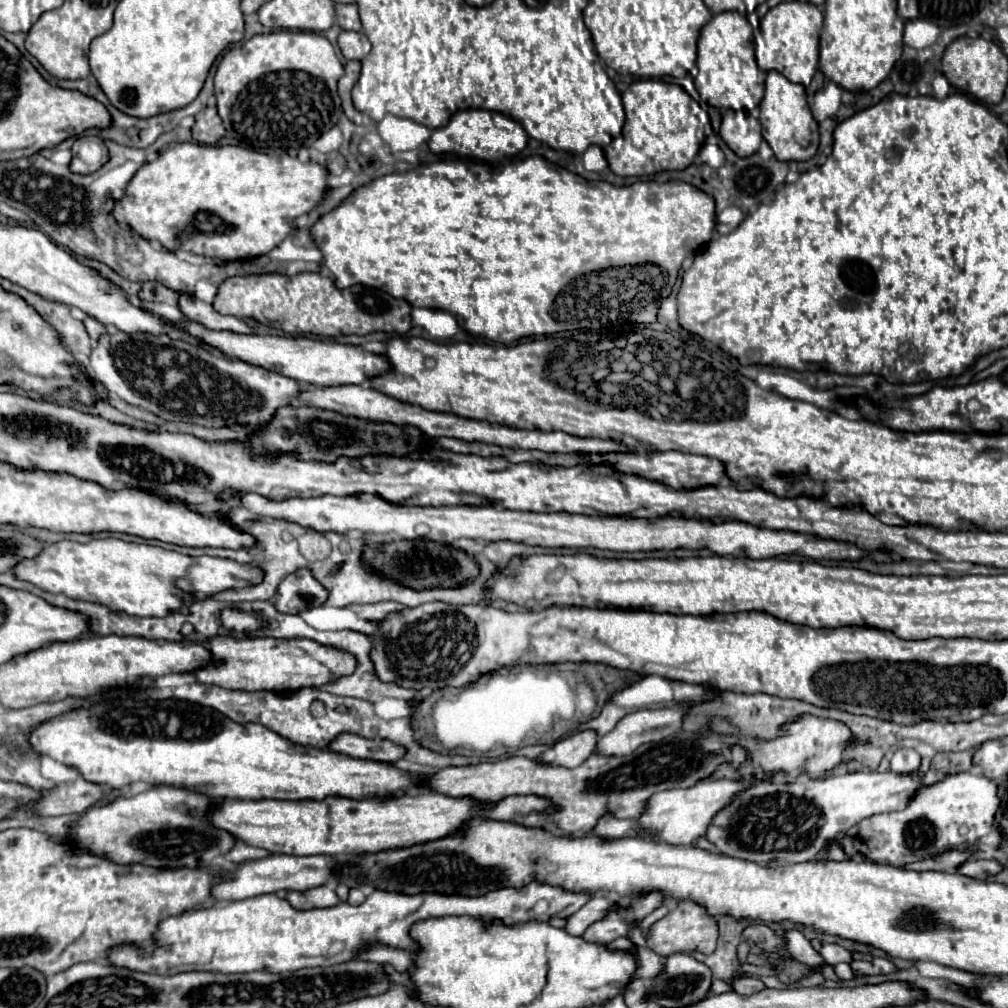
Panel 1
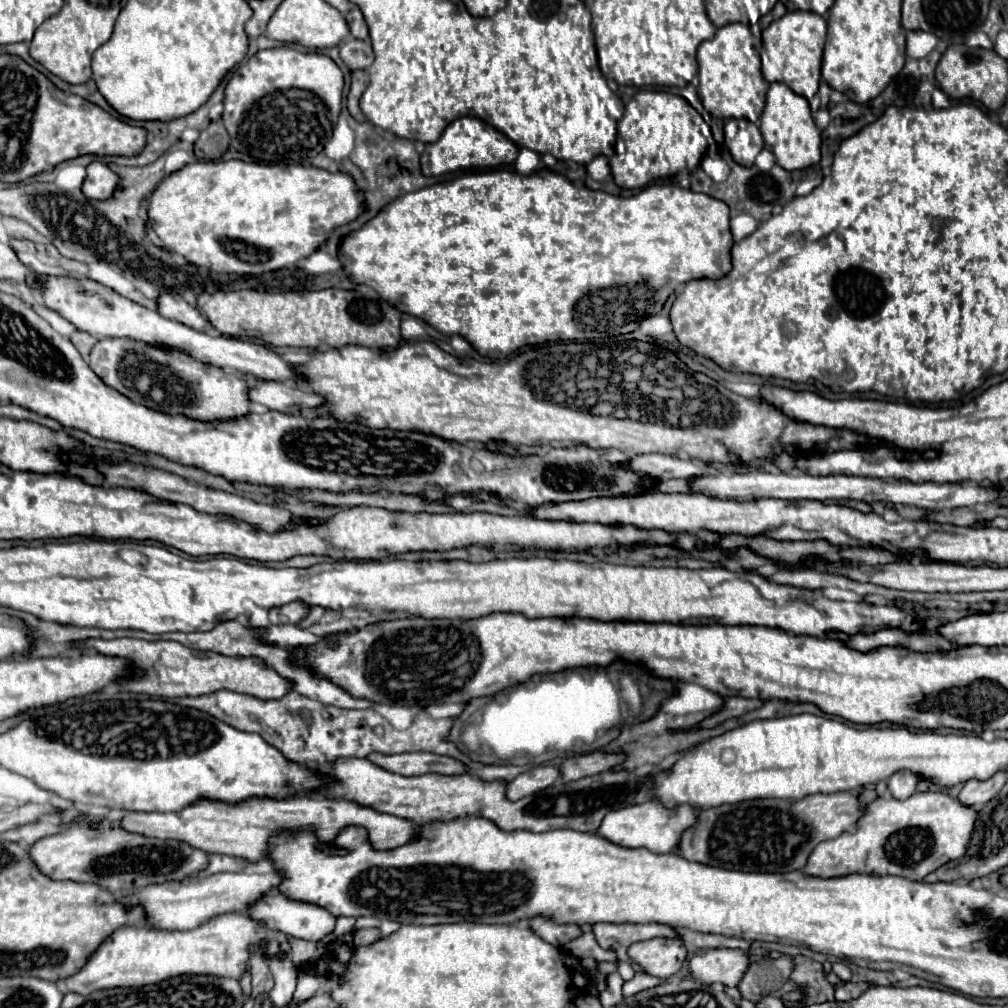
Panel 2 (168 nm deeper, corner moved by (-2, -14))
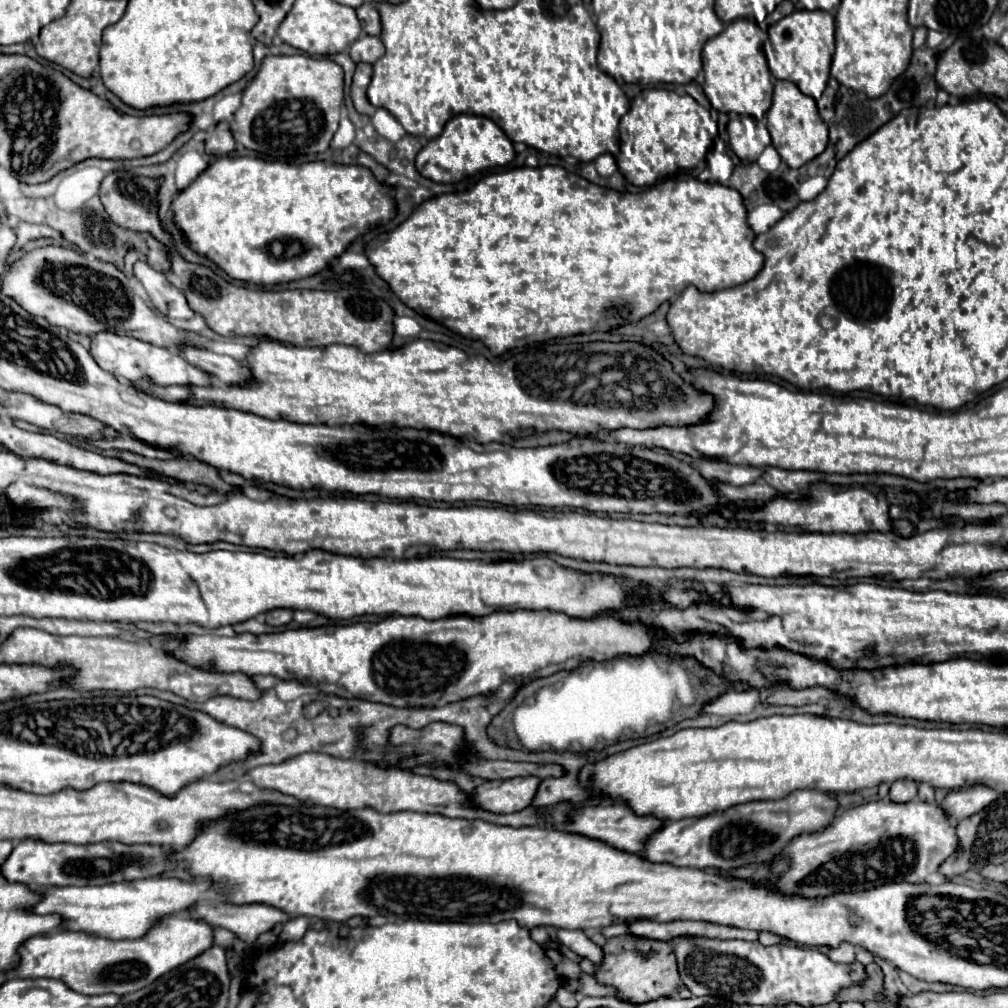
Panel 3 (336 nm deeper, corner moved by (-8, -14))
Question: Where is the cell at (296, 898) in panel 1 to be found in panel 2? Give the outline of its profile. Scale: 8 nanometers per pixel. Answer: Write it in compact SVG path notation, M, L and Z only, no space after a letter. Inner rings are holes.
M272 892L262 896L262 900L258 900L258 904L252 904L248 908L250 916L254 916L254 920L262 920L262 924L266 924L266 928L274 928L276 932L284 932L302 940L310 940L310 942L322 942L322 936L328 936L334 932L334 924L336 918L320 906L312 906L312 904L304 904L304 902L296 902L296 900L288 900L286 896Z

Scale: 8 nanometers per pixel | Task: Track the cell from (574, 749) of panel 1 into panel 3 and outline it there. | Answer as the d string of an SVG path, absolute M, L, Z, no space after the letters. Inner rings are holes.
M508 778L490 780L472 792L472 800L484 810L510 814L532 804L540 786L540 778Z

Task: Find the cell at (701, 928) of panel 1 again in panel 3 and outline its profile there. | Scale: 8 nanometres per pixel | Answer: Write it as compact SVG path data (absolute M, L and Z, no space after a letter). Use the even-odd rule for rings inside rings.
M616 936L606 942L604 950L604 962L602 966L596 966L596 980L606 986L614 986L620 994L620 998L626 1000L654 1000L656 996L674 996L676 986L680 984L678 976L678 964L674 948L668 942L660 940L644 940L634 936Z

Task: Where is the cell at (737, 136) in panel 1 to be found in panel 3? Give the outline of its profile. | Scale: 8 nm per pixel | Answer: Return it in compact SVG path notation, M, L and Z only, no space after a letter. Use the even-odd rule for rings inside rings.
M732 116L728 122L730 148L742 162L756 162L770 144L766 126L750 116Z

